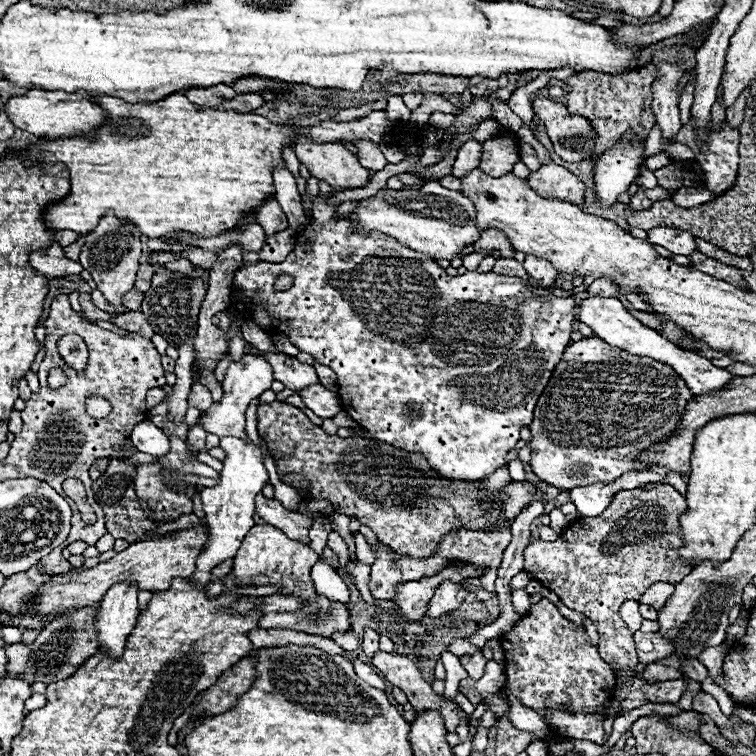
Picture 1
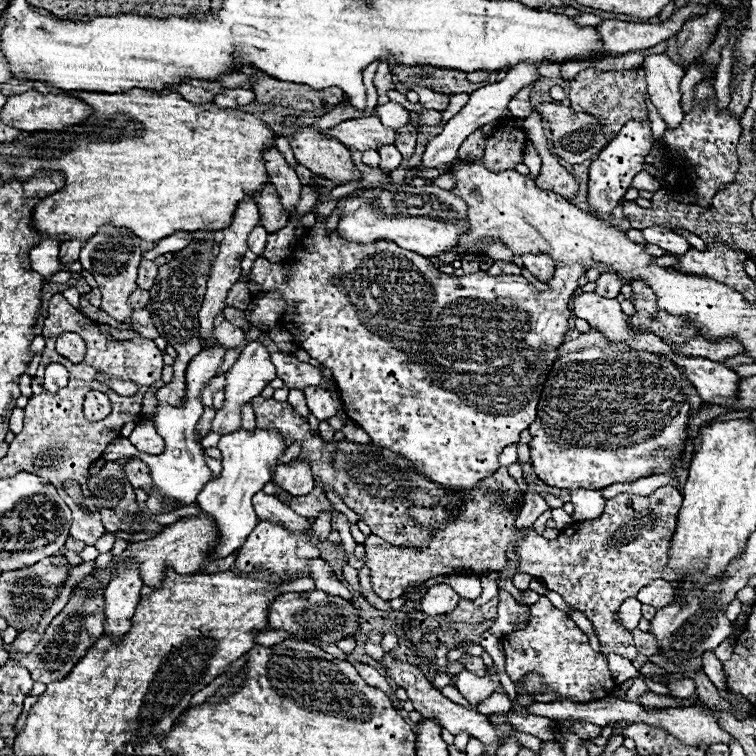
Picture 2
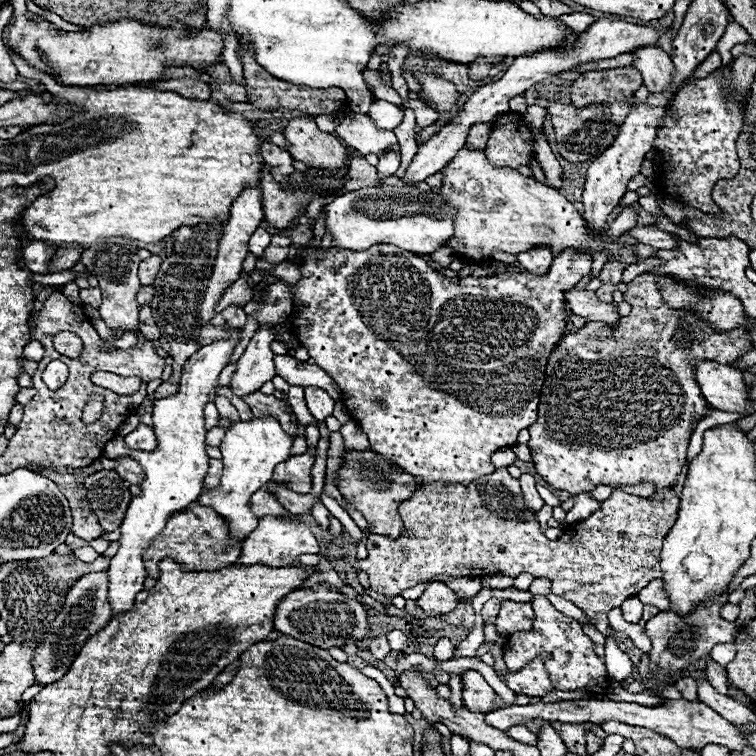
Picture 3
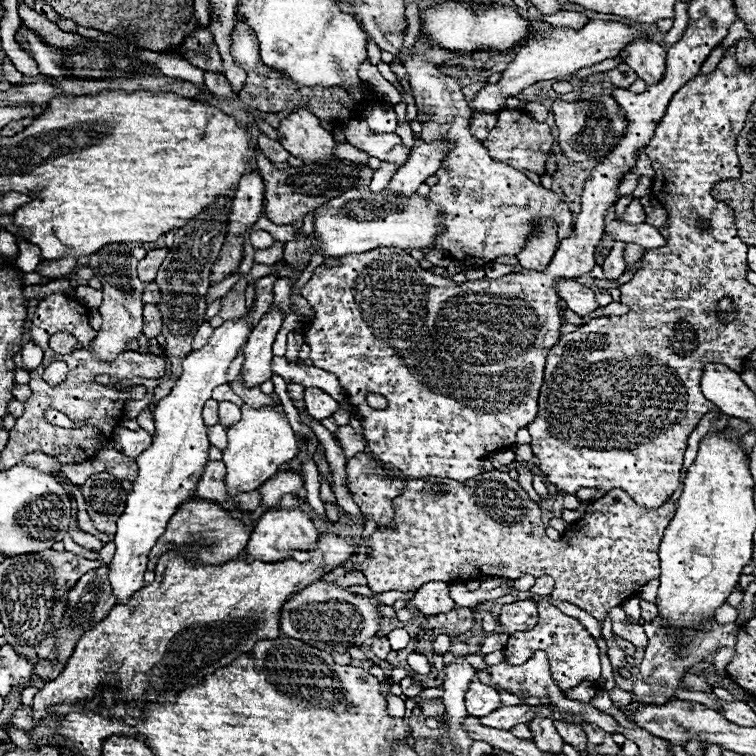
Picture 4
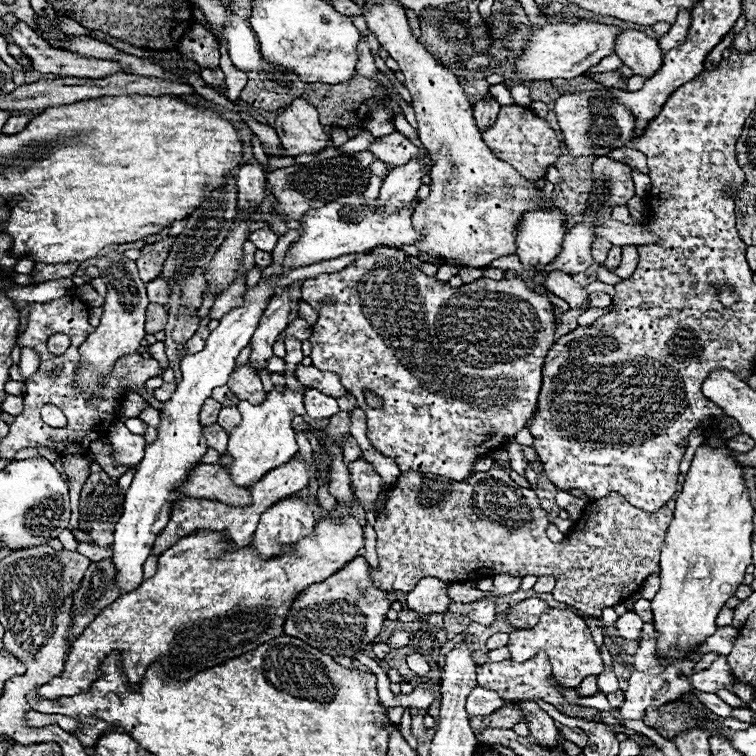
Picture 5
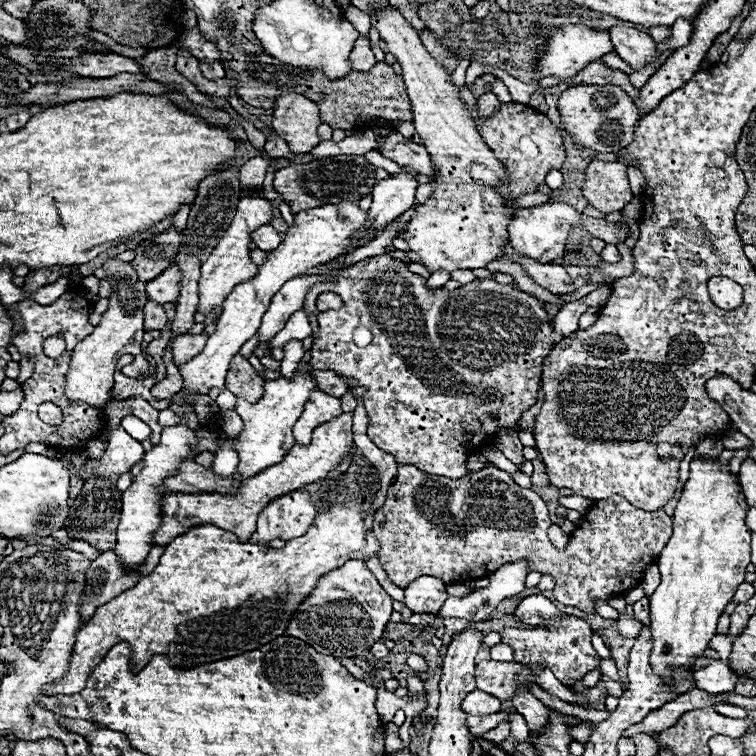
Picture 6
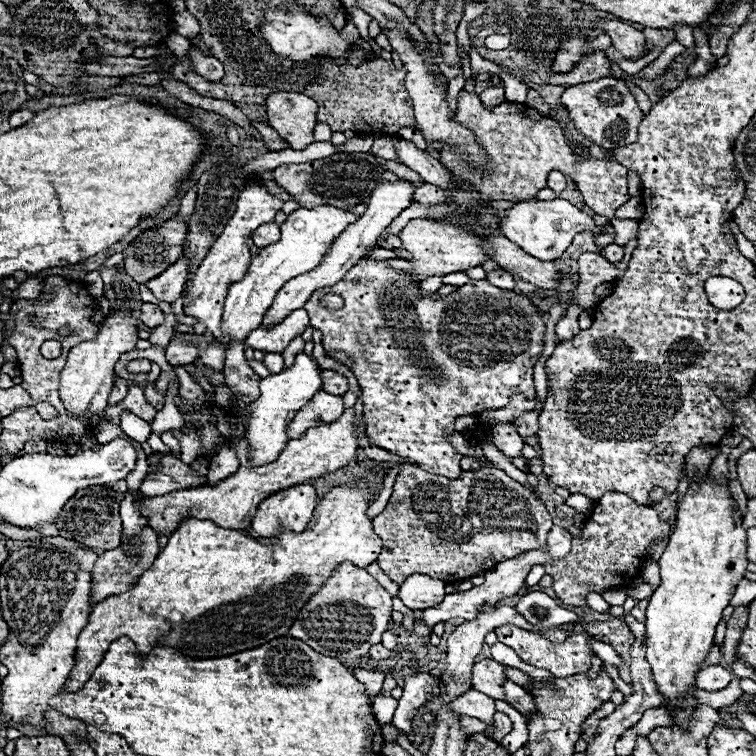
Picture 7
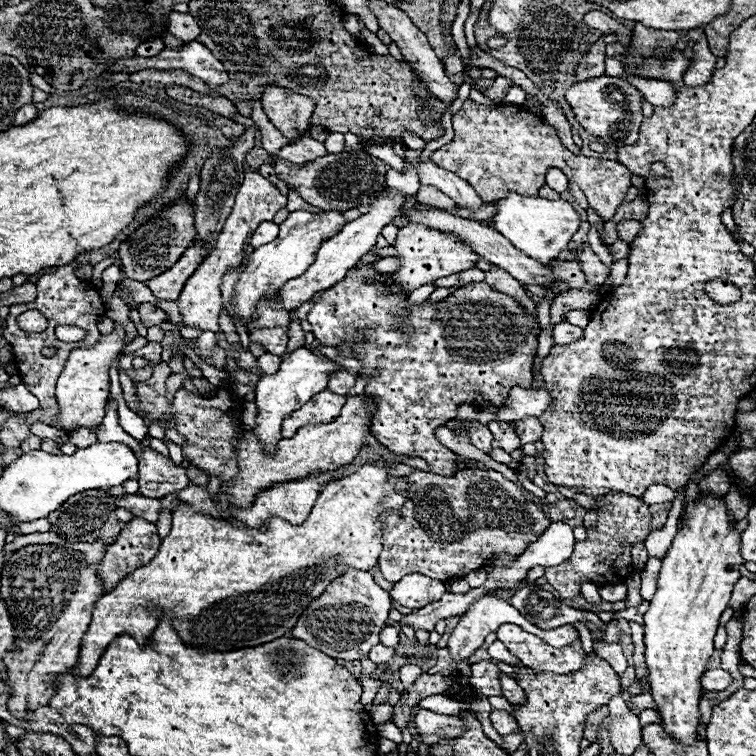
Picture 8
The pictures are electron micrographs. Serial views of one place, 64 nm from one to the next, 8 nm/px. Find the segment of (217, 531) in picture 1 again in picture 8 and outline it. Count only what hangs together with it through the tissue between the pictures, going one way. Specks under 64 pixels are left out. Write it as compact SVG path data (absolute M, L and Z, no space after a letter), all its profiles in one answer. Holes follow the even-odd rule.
M298 348L288 358L282 360L280 370L276 374L266 374L258 380L256 400L254 400L258 416L256 416L256 426L252 428L252 432L258 438L258 442L264 446L266 454L274 452L278 440L282 440L282 422L290 416L290 412L296 412L298 408L302 408L302 404L306 404L306 400L322 392L328 384L328 374L334 372L336 368L338 368L336 362L332 360L324 362L308 348Z

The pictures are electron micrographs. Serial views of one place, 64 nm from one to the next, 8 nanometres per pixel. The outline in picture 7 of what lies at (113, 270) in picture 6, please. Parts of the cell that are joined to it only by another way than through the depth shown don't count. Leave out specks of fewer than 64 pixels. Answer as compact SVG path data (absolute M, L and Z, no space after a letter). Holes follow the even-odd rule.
M114 266L114 268L116 268L116 274L112 280L112 288L116 292L116 310L104 318L94 340L80 342L70 350L66 368L60 374L60 398L64 406L74 416L86 414L86 418L94 426L104 422L102 410L106 408L108 396L114 386L114 380L112 380L114 364L122 354L136 350L136 342L140 340L138 324L140 324L140 308L144 304L140 300L140 284L134 282L134 278L124 268L120 266Z

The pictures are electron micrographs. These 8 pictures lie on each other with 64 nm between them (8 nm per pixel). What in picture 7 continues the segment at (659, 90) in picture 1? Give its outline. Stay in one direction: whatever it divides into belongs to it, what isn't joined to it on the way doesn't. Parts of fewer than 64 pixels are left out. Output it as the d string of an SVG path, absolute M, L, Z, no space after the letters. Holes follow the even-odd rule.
M608 20L602 24L604 32L612 38L612 44L616 46L616 50L628 58L628 60L638 60L646 54L646 38L640 30L618 22L618 20Z

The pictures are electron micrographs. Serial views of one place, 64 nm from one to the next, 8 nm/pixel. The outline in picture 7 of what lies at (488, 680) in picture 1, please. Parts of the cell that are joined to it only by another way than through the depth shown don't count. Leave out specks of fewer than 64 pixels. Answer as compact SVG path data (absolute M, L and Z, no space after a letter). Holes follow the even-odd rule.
M470 690L466 694L462 694L458 700L454 700L450 704L450 710L458 712L458 714L468 714L474 718L480 718L484 722L490 722L492 716L496 714L496 700L478 692L478 690Z

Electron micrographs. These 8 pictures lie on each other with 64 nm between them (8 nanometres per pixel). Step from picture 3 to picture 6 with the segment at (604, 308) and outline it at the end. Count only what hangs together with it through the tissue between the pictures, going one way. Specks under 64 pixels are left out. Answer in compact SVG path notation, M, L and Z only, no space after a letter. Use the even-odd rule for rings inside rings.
M510 244L506 246L504 256L506 256L506 258L512 258L512 260L518 262L518 264L522 264L524 270L528 272L528 276L530 276L536 284L540 284L540 286L544 286L546 290L550 290L552 294L564 296L564 294L576 292L576 286L572 284L572 278L566 274L564 266L560 266L560 264L538 264L536 260L526 260L524 256L518 256Z

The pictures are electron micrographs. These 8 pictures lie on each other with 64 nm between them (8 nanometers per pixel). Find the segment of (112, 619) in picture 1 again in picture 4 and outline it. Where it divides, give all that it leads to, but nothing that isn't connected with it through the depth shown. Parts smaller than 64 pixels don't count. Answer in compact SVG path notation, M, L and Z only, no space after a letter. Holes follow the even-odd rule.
M248 316L236 322L224 322L214 330L212 338L200 350L194 350L182 362L182 376L178 378L174 390L156 402L152 416L156 422L156 432L152 446L142 452L138 462L138 480L134 482L134 490L128 494L126 510L118 518L116 530L116 554L108 564L108 576L112 594L116 596L116 604L126 604L134 592L144 586L146 572L146 556L150 548L156 544L158 536L162 536L170 516L180 508L180 504L194 498L198 488L198 480L208 462L210 442L206 438L206 424L202 420L202 408L210 400L212 390L226 382L226 370L230 362L236 358L240 346L246 344L250 334Z

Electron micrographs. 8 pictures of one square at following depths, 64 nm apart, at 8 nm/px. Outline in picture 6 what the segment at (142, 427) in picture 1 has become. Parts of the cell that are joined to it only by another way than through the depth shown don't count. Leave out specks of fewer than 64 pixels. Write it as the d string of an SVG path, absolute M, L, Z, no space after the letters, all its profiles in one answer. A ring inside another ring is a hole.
M122 426L114 428L114 432L108 434L108 450L102 460L88 460L84 466L84 478L102 474L106 478L116 480L124 472L128 472L136 462L142 460L144 448L138 440L134 440Z

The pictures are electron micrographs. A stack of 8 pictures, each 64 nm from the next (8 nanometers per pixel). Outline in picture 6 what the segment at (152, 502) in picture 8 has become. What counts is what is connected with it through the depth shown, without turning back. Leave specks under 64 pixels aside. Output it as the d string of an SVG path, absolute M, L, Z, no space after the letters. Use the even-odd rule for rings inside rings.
M344 412L338 418L314 428L312 442L308 448L302 448L296 444L280 464L262 470L260 474L248 480L242 480L240 492L234 498L230 496L226 498L220 494L168 494L164 496L164 502L162 502L164 522L154 534L154 544L166 546L170 544L170 540L174 540L174 536L198 524L214 524L218 528L226 528L234 532L240 542L248 542L250 536L256 532L256 518L258 518L258 512L262 512L262 506L270 504L270 500L278 496L284 496L286 492L300 490L306 484L326 478L330 470L340 466L342 458L350 452L350 448L352 448L352 412Z

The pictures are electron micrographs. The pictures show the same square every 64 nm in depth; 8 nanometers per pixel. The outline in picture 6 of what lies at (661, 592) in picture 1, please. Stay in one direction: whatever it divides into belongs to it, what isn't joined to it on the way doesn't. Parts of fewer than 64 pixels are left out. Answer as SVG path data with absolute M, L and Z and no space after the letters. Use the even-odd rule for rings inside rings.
M652 564L650 568L648 568L648 572L646 572L646 576L642 578L642 588L644 588L644 592L646 592L646 596L650 598L654 592L656 592L656 588L660 586L660 572L658 572L658 564Z

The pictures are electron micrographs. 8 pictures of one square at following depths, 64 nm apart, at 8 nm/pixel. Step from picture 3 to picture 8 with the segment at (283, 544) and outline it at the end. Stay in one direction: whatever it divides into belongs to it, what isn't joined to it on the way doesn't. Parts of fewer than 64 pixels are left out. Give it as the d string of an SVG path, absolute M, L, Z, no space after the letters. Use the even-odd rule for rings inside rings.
M314 476L284 482L260 492L254 506L250 510L238 510L236 516L250 528L262 528L270 518L284 518L298 526L310 514L318 498L318 490L320 484Z

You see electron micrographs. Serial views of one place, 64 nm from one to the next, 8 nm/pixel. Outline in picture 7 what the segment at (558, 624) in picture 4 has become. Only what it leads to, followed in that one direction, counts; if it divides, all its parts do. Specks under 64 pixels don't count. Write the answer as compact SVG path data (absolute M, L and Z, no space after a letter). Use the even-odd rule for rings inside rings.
M572 622L566 626L566 640L562 644L554 644L550 642L546 636L542 634L536 634L536 632L528 632L528 630L522 630L514 624L504 624L500 628L494 630L498 634L498 640L506 646L510 646L520 660L524 660L526 664L530 666L536 666L536 668L546 668L550 670L556 678L568 678L568 676L574 676L574 674L580 674L580 672L586 672L590 666L592 666L592 652L588 648L588 640L590 640L590 634L586 632L586 628L582 626L582 622Z

